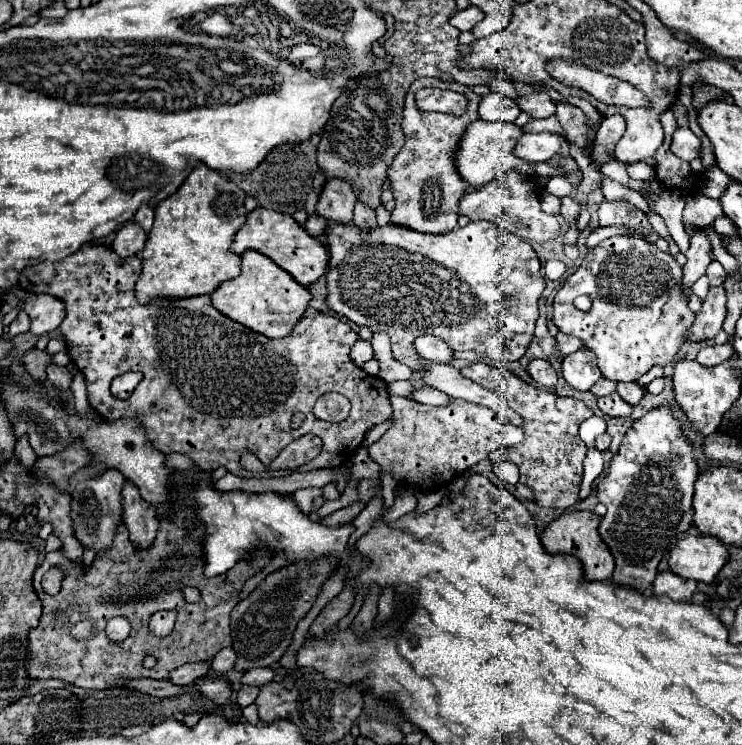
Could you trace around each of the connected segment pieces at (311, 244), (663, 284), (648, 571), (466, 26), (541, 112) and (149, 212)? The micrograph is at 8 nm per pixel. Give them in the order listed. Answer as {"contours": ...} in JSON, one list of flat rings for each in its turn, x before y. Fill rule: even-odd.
{"contours":[[[256,208,248,214,244,226,234,236,230,250,234,254,242,254,246,250,262,252,302,286,314,284,326,272,326,264,328,264,328,250,320,240,308,236,308,232,292,216,284,216,280,212,266,210,266,208]],[[614,236,604,240,594,250,588,250,578,270,566,278,564,286,556,292,552,320,560,332,576,336,584,342,586,348,592,348,604,378,614,382,636,382,652,366,666,366,674,360,676,352,684,344,686,330,694,322,694,314,688,310,688,302,680,296,680,280,682,268,668,252,660,252,656,244,642,238],[580,294,586,294,592,300,592,308,588,312,572,306,574,298]],[[668,406,648,412,628,428,618,454,614,454,610,462,610,472,598,484,598,500,608,508,600,522,600,536,610,546,616,560,612,582,632,586,640,592,646,592,652,586,658,562,668,552,676,536,682,536,692,526,692,496,696,478,698,468,692,456,692,444,684,438,680,422,670,414]],[[470,6,470,8,462,10,462,12,456,12,456,14,450,18,450,24,452,24,454,28,458,28,460,32,470,32,482,18,484,18,484,12,478,10,478,8,474,8,474,6]],[[532,92,530,96,518,98,518,106,522,112,530,114,532,118,548,118,556,110,552,100,546,94,536,94,536,92]],[[142,204,140,210,138,210,136,216,134,216,134,222,136,222,138,226,142,226,146,232,150,232,152,220,154,220,154,210,152,210,148,204]]]}

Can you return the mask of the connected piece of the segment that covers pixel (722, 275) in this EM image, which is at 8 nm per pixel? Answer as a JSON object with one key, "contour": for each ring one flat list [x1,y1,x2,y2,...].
{"contour":[[712,260,712,262,710,262,706,276,708,276,708,280,710,280,710,284,712,284,712,286,720,286,720,284,726,280,726,272,724,272,722,264,720,264,720,262,716,262,716,260]]}

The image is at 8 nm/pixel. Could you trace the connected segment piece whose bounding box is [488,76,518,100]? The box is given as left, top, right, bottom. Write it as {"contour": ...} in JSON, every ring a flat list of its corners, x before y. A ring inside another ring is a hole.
{"contour":[[498,76,496,80,492,80,490,84,488,84,492,90,496,90,496,92,500,92,500,94,504,94,506,98,512,98,512,100,516,100,518,98,518,92,514,90,514,86,512,86,512,80,510,78,506,78,506,76]]}

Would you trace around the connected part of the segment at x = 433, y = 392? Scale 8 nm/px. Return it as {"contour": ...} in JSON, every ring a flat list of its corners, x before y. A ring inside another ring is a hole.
{"contour":[[422,386,422,388,416,388,412,392,412,400,420,402,420,404,432,404,432,406,442,406,442,404,448,404,450,402,450,396,438,392,436,388,430,388,430,386]]}

